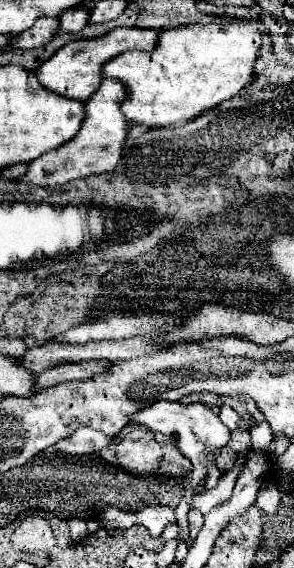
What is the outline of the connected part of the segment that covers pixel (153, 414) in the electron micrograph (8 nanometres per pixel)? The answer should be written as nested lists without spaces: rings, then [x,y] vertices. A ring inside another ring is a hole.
[[[160,400],[140,412],[136,412],[130,422],[146,426],[152,432],[160,432],[164,436],[172,436],[178,450],[190,460],[193,468],[204,468],[203,458],[206,452],[214,450],[214,448],[224,448],[230,440],[230,430],[220,422],[220,418],[204,404],[180,404],[180,402],[168,402],[168,400]]]

